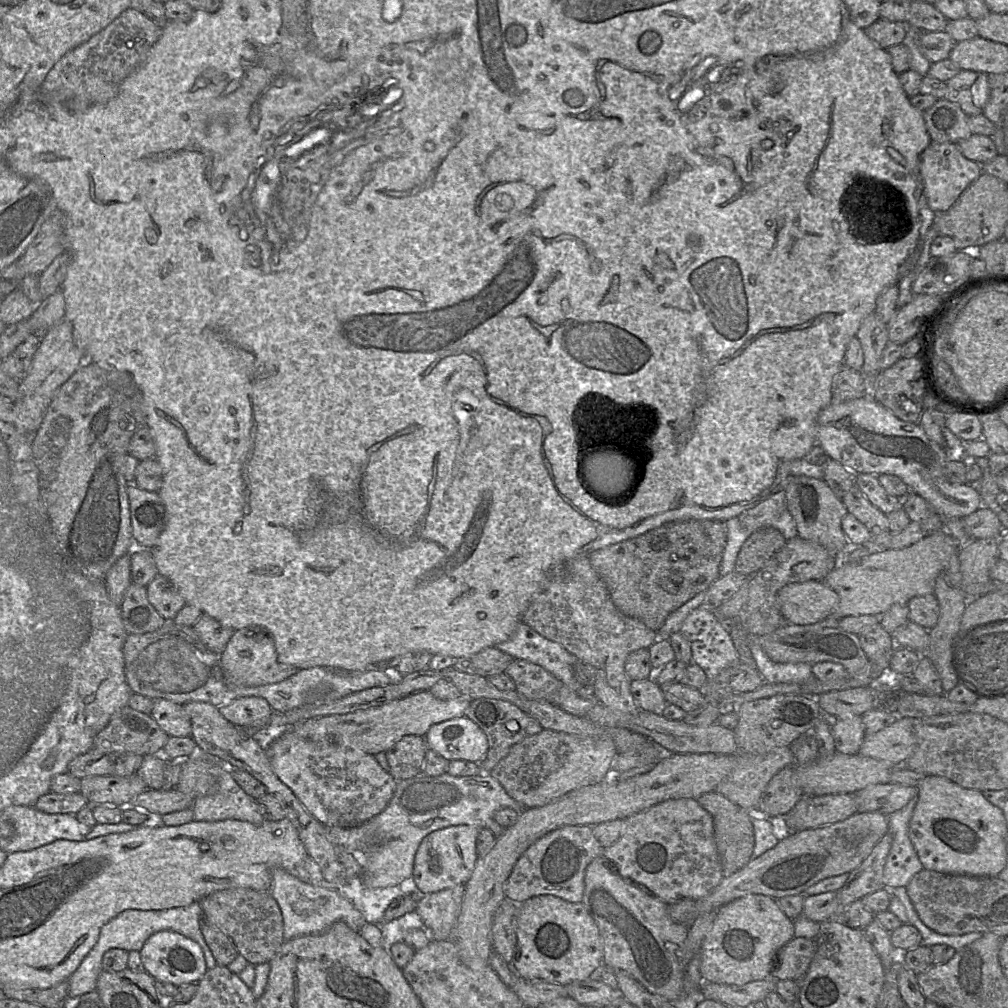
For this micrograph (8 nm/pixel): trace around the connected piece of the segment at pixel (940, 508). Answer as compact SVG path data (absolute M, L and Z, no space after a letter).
M864 394L846 402L831 402L818 415L816 423L816 443L822 447L827 455L855 474L891 474L899 477L910 489L925 499L935 510L919 522L910 521L905 529L898 533L882 533L864 544L871 553L887 549L902 549L937 531L944 531L945 520L950 518L964 518L982 506L982 499L975 485L954 484L943 475L945 461L951 457L943 447L932 441L921 428L919 423L906 422L898 419L891 411L875 401L870 395Z

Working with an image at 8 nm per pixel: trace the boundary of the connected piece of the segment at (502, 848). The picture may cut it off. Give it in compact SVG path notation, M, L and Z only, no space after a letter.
M671 754L649 772L617 780L609 777L596 784L575 789L543 806L525 808L516 822L505 828L492 847L478 857L470 879L464 885L464 895L450 941L458 949L460 959L469 967L481 969L490 964L491 928L499 905L505 900L504 888L512 869L536 840L566 825L594 826L641 812L669 799L698 798L715 791L717 785L737 767L736 754Z

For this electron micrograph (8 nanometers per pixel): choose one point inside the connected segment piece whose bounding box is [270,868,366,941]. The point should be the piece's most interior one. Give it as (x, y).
(307, 909)

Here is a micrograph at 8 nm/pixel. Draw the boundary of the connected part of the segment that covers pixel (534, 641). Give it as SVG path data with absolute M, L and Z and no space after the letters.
M520 622L507 641L494 647L514 659L526 660L543 667L569 689L576 692L579 690L575 676L578 659L561 644L543 637L527 624Z

